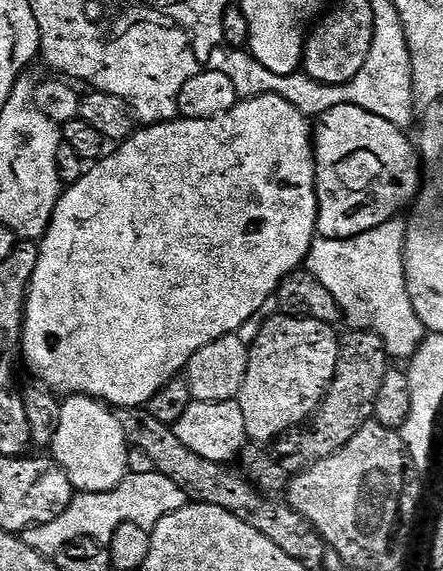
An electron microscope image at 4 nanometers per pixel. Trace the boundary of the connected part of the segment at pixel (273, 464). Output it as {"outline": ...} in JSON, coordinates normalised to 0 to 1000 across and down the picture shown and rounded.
{"outline":[[[788,580],[781,585],[781,590],[777,585],[767,592],[752,667],[695,743],[677,755],[655,755],[596,783],[562,783],[542,795],[542,820],[582,856],[641,858],[682,821],[698,821],[713,807],[756,797],[756,790],[774,785],[831,737],[844,736],[847,699],[856,692],[856,678],[865,678],[869,655],[883,644],[883,627],[869,616],[856,587],[822,580]]]}

